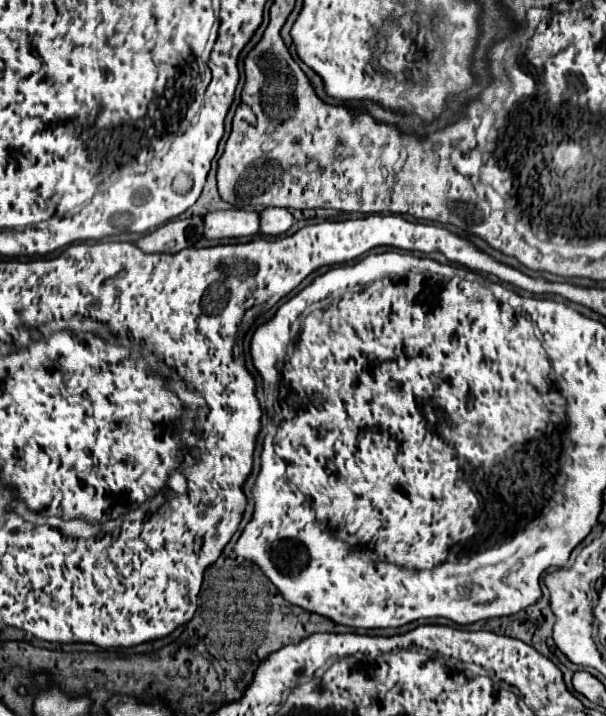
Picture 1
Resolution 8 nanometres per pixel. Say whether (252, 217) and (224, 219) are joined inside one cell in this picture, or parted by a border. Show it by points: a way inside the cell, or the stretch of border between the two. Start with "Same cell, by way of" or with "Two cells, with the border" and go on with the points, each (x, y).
Same cell, by way of (238, 221)

